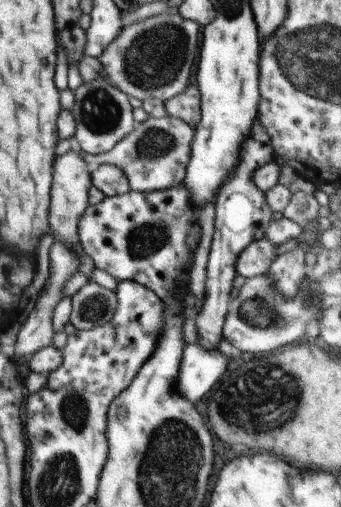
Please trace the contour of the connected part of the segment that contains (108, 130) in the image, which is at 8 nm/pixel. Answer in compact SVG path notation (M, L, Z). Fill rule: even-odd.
M84 80L73 94L75 102L71 113L75 120L74 138L78 140L84 152L90 154L108 152L134 130L136 122L133 117L133 108L128 101L128 95L119 88L104 80L92 82Z

